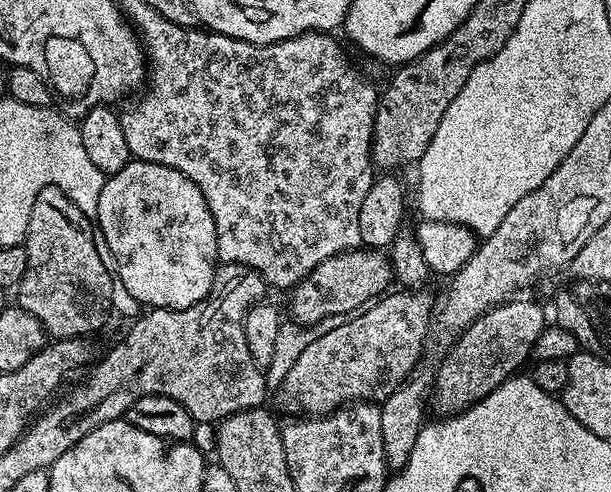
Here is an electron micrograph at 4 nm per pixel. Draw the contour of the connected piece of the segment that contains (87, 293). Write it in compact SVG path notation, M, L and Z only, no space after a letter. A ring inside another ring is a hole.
M54 184L40 190L36 202L32 202L24 247L28 266L16 289L16 304L42 324L47 337L86 338L89 332L105 326L110 316L110 303L114 300L114 288L116 292L111 269L96 239L92 220Z

